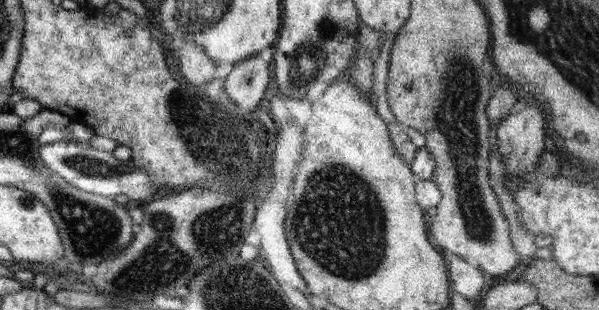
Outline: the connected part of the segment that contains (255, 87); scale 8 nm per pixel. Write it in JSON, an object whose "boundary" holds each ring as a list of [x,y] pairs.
{"boundary":[[[260,56],[251,57],[233,64],[233,70],[231,70],[231,73],[225,78],[225,92],[232,101],[235,101],[240,106],[242,112],[243,108],[245,108],[247,112],[253,112],[253,110],[259,106],[259,102],[263,100],[268,85],[268,65],[269,64]]]}

